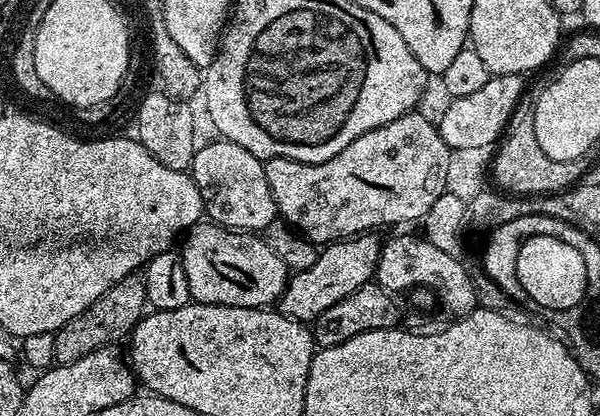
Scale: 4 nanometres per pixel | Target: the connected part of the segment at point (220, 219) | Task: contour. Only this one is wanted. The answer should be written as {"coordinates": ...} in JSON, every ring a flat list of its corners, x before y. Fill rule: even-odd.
{"coordinates":[[229,141,206,143,197,148,189,167,196,189,200,189,202,206,209,222,235,231,262,233,274,219,279,218,278,206,268,185,263,160,248,149]]}

